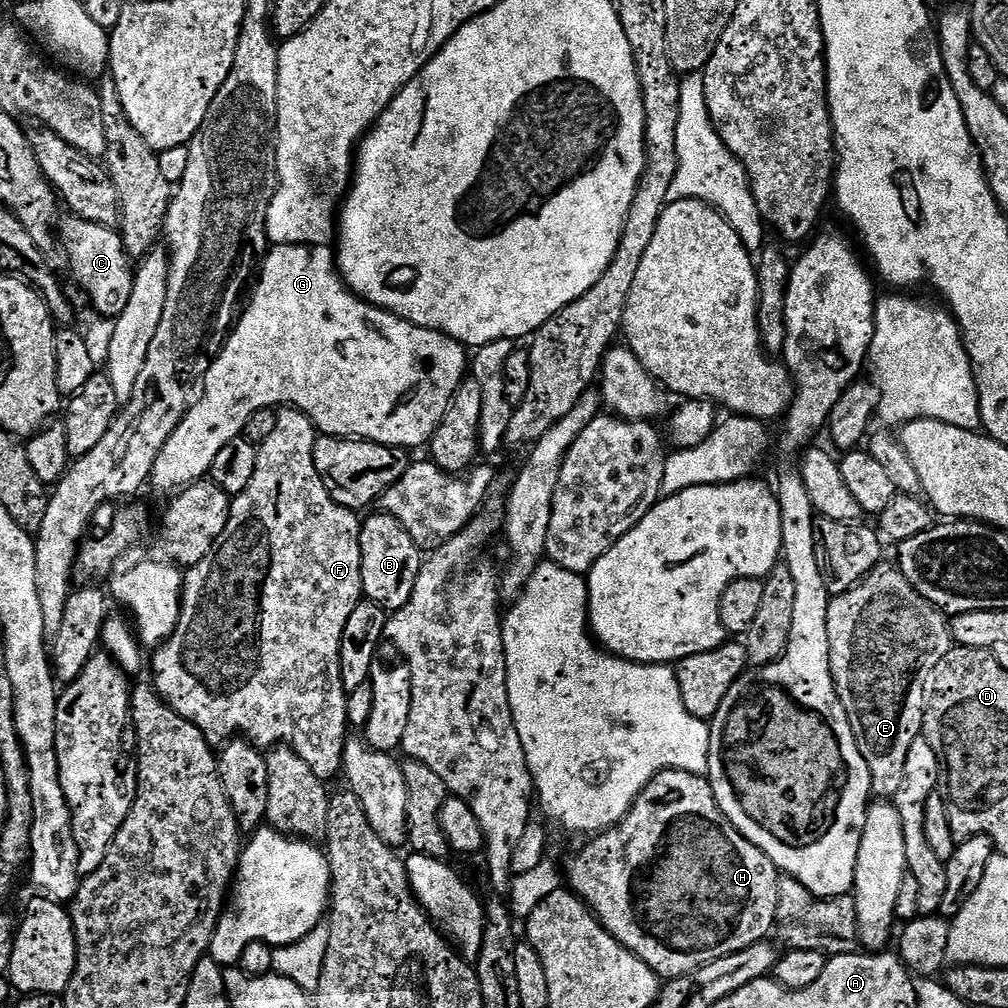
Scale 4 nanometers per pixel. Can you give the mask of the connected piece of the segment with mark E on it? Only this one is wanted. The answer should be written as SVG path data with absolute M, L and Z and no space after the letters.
M881 562L861 584L856 584L846 594L829 599L828 641L836 692L862 750L862 758L866 758L866 766L870 766L873 797L891 801L902 786L910 746L921 739L924 730L926 689L932 671L954 647L949 621L945 613L910 586L895 563Z

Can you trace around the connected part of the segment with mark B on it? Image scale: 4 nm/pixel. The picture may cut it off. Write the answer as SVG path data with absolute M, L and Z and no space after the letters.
M375 514L360 525L364 596L394 613L410 602L422 563L422 550L393 516Z

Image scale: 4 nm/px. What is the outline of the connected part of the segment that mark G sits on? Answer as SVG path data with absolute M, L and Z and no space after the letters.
M281 244L273 247L262 261L262 267L259 269L255 284L256 289L252 292L252 301L249 302L245 312L243 309L239 313L228 339L224 342L224 347L220 349L220 353L212 361L210 370L203 378L198 399L182 418L182 422L178 422L178 426L174 430L174 434L170 434L166 446L162 446L162 450L152 467L151 487L154 486L160 492L172 494L177 490L189 488L191 484L203 481L211 473L214 458L218 458L222 446L226 446L230 441L237 439L243 433L246 422L250 422L253 414L263 408L276 410L281 406L294 407L300 412L306 413L312 419L312 423L315 424L317 433L325 436L373 440L376 444L384 444L388 448L403 448L405 450L420 448L423 444L425 447L431 441L434 433L440 429L440 423L443 422L448 407L452 405L452 400L456 397L460 383L466 378L467 372L464 371L468 368L468 360L470 364L470 356L469 353L468 356L464 353L467 352L465 345L461 344L459 340L455 340L454 337L446 335L445 332L436 332L432 328L423 328L418 324L412 324L410 321L388 312L385 308L375 308L373 304L367 304L360 297L355 296L340 276L333 249L322 244L311 244L310 246Z

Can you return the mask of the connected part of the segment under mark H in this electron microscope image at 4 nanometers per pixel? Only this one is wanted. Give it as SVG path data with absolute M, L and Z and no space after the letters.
M666 770L660 772L647 786L640 792L639 798L632 804L632 809L624 815L615 828L608 829L591 837L592 840L566 868L566 884L571 891L575 892L589 908L592 909L593 916L600 921L603 926L620 945L626 950L630 950L646 966L650 966L656 971L656 975L661 978L675 978L685 976L718 958L726 958L726 954L734 954L738 950L746 950L746 946L754 946L760 940L769 935L768 931L772 927L775 929L778 924L778 886L782 879L782 873L777 868L775 862L768 857L758 846L750 843L724 817L718 802L714 798L712 785L708 783L704 776L695 776L682 770Z

